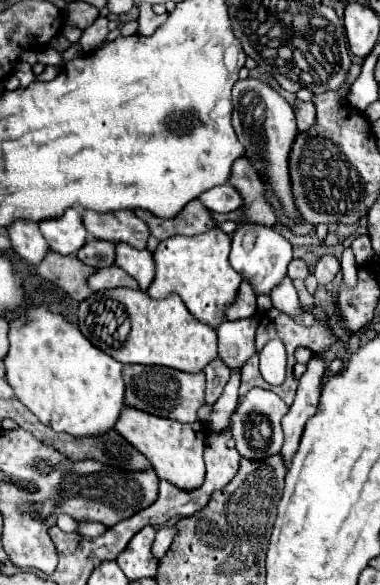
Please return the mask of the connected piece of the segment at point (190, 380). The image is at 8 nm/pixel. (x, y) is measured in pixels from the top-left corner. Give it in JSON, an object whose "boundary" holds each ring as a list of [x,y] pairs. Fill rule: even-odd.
{"boundary":[[[123,366],[125,404],[153,416],[175,422],[197,422],[197,410],[205,404],[205,374],[185,374],[163,366]]]}

